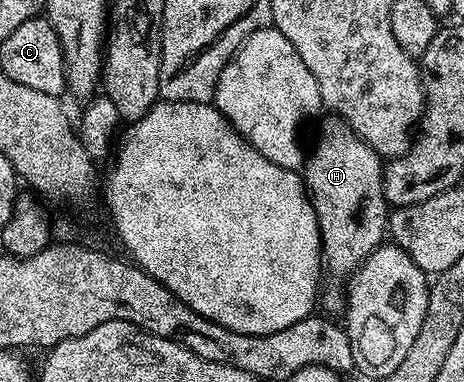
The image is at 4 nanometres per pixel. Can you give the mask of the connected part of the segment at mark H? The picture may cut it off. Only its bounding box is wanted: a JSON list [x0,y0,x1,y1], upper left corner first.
[302,116,390,278]

